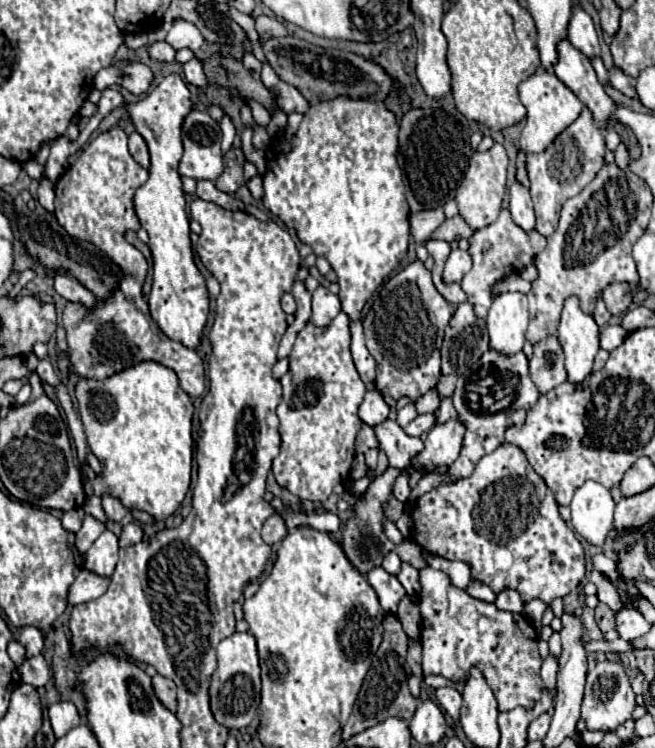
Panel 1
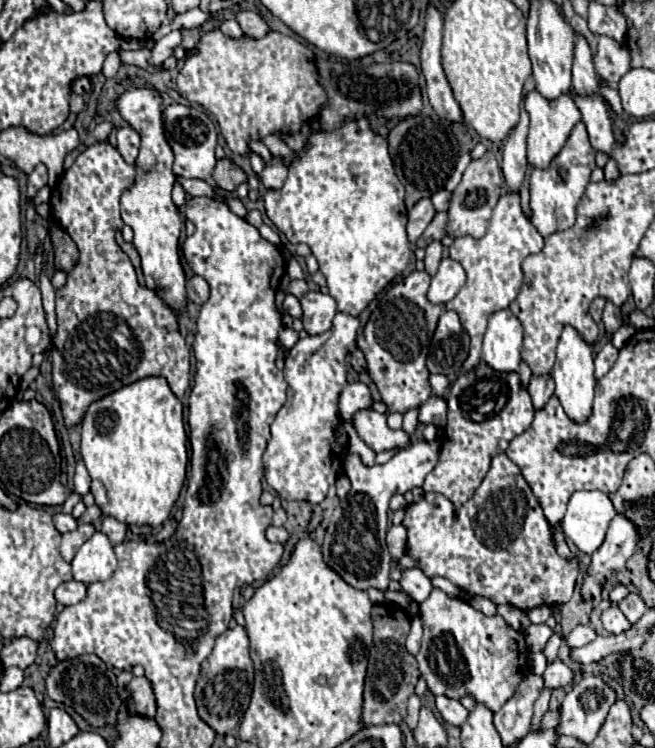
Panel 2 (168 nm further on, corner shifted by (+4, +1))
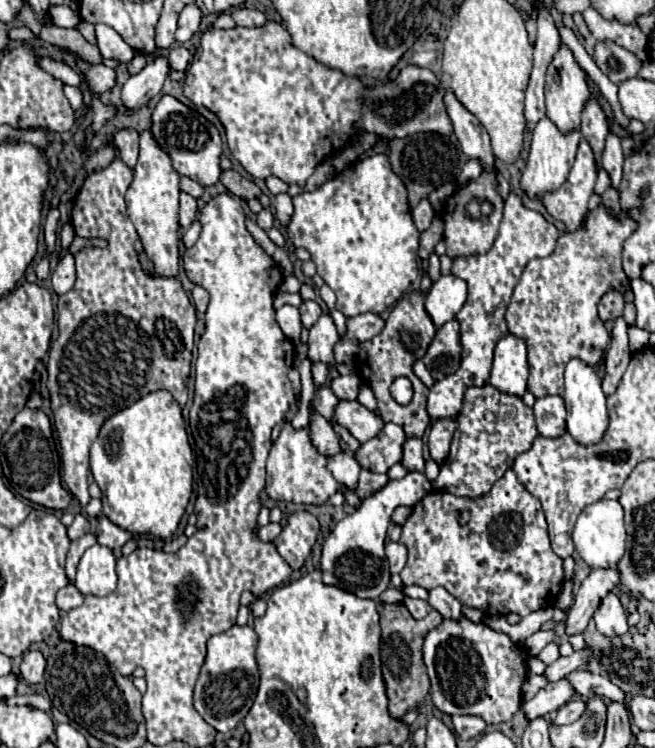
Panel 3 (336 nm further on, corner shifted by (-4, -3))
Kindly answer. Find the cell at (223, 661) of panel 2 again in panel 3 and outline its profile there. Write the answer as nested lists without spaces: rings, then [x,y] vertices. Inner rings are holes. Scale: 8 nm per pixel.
[[[238,624],[208,640],[208,654],[194,688],[194,708],[218,732],[228,732],[236,728],[236,724],[244,720],[256,698],[258,690],[256,642],[258,636],[254,628]]]

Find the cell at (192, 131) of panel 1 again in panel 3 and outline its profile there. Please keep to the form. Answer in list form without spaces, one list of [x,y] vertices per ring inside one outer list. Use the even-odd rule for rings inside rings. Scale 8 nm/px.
[[[164,94],[152,112],[152,138],[156,144],[170,156],[172,166],[180,176],[188,176],[202,186],[212,186],[218,182],[220,170],[220,154],[222,154],[222,138],[218,128],[200,116],[194,108],[184,106],[174,96]]]

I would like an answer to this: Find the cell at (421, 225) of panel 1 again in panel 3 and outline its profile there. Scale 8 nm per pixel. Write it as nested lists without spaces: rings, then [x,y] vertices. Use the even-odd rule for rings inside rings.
[[[422,200],[422,202],[418,204],[418,208],[412,210],[412,220],[414,220],[414,224],[416,224],[416,228],[418,228],[420,232],[424,232],[424,230],[430,226],[432,218],[434,218],[434,210],[432,210],[432,206],[430,206],[428,200]]]

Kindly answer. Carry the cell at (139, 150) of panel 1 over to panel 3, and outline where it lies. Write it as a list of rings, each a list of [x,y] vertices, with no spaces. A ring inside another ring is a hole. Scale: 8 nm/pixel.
[[[128,128],[128,130],[120,130],[114,134],[112,140],[114,148],[120,152],[120,158],[126,166],[134,168],[136,160],[138,160],[138,132]]]

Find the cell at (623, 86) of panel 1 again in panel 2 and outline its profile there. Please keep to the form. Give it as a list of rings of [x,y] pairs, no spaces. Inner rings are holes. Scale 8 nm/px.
[[[600,36],[594,66],[602,80],[616,86],[618,80],[622,80],[622,76],[630,70],[630,54],[626,52],[626,44],[620,44],[608,36]]]

